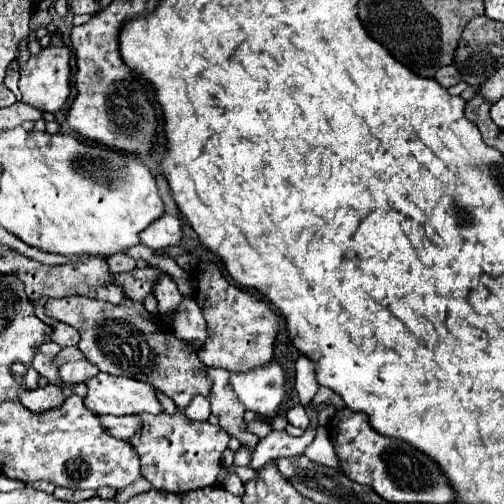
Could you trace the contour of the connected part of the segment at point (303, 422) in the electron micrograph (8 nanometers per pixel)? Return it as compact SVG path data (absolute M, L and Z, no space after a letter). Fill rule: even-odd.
M297 407L295 411L289 409L287 415L289 415L289 423L293 423L293 425L297 423L301 429L307 429L307 427L309 427L309 417L307 417L305 409L301 409L301 407Z

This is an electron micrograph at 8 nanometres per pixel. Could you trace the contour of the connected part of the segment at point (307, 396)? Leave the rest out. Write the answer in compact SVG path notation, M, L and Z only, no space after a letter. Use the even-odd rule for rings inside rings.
M299 357L297 365L295 365L297 373L295 373L295 391L299 397L299 405L307 407L311 403L311 399L315 397L319 383L315 379L315 369L313 369L313 361L309 363L307 357Z

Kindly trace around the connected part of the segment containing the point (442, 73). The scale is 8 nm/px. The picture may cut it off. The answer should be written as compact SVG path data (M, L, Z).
M449 65L449 67L443 67L443 69L439 69L439 71L437 71L435 81L437 81L437 83L441 83L443 87L451 87L451 85L457 85L459 81L463 81L463 79L461 79L461 75L459 75L457 67Z

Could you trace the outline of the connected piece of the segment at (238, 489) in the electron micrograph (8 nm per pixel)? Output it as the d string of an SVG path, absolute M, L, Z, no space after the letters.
M231 473L225 481L223 481L223 487L227 489L227 491L231 491L233 495L243 495L243 481L235 475L235 473Z

